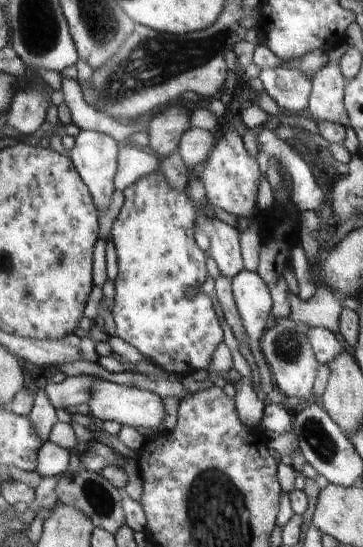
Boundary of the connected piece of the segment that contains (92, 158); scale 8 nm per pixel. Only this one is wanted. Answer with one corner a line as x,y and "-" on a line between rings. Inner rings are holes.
83,130
76,138
76,145
70,154
74,159
74,164
78,167
78,172
84,178
84,182
93,191
94,198
103,212
112,206
114,192
116,192
116,174
118,174
118,164
120,164
120,142
113,136
98,130

